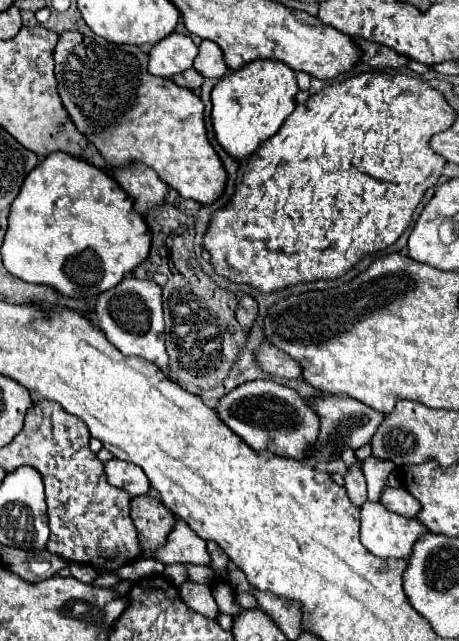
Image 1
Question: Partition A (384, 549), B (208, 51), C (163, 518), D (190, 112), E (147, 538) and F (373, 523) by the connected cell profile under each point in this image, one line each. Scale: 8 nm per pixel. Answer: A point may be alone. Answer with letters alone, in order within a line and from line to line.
A F
B
C E
D

